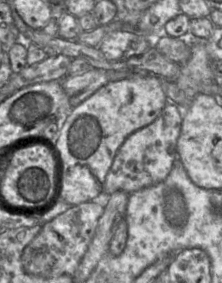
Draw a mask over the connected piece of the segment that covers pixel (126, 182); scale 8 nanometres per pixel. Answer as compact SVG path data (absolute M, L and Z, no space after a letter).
M168 101L155 121L129 135L114 157L103 184L103 192L108 195L116 191L132 194L163 181L177 159L176 145L182 120L183 110Z

